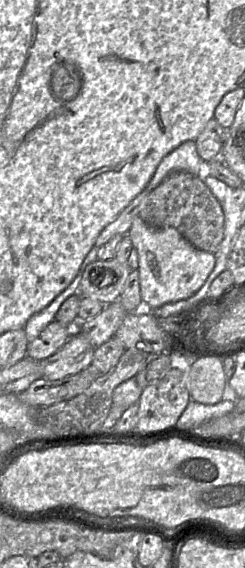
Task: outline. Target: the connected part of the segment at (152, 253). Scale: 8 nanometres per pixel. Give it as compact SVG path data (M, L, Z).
M136 217L127 233L138 254L142 300L154 309L193 296L205 283L215 266L215 255L195 248L172 227L152 227Z

